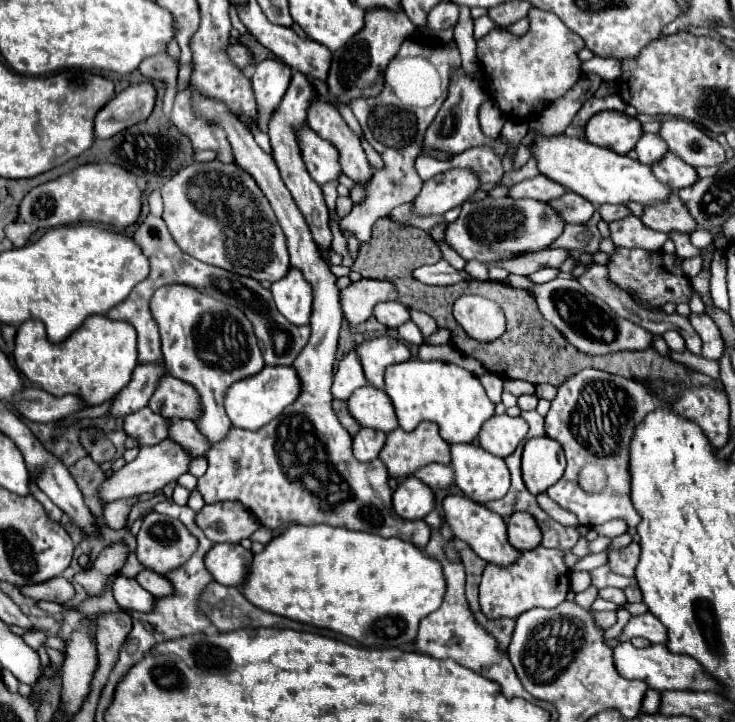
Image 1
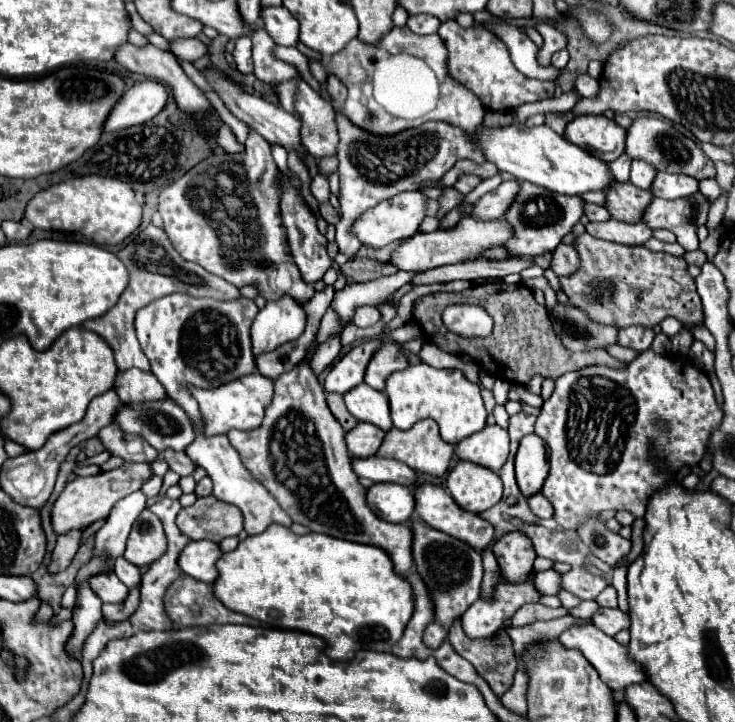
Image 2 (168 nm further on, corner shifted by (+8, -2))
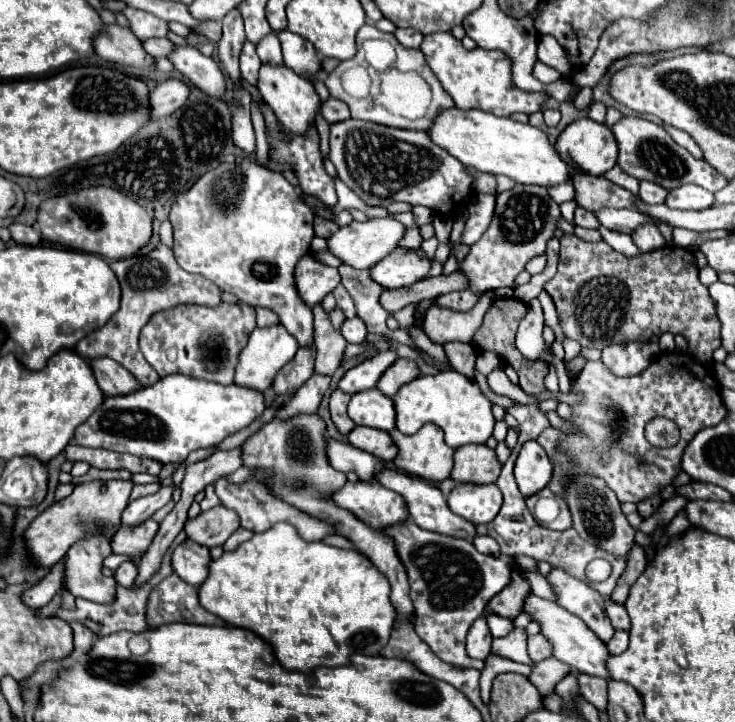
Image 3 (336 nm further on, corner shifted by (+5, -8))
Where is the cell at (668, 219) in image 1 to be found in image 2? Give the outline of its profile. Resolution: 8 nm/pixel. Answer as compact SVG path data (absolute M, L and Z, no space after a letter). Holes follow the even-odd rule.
M614 182L606 190L604 208L610 212L612 218L622 222L640 222L644 206L652 200L652 192L640 190L630 182Z

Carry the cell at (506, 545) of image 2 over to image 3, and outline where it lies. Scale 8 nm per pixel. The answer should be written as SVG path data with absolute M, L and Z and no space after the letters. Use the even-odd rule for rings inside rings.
M511 570L511 584L507 584L503 592L491 598L491 602L487 604L487 612L495 612L503 618L515 618L521 612L527 592L531 592L527 578L519 570Z

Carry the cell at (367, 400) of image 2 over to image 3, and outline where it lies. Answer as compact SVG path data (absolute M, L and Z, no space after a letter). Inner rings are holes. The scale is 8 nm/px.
M377 388L357 392L349 402L349 418L359 426L371 426L391 432L395 428L393 400L381 394Z

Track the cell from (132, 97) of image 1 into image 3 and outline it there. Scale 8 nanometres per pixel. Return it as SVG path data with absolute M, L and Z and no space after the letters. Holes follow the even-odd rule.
M167 80L157 84L149 96L151 120L157 120L157 116L171 116L185 104L187 96L189 96L189 86L181 80Z

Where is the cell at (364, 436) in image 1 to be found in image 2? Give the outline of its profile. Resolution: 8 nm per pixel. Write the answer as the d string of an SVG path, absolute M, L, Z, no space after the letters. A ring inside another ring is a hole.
M364 422L356 424L356 428L352 428L346 434L346 444L348 444L350 454L360 456L360 458L376 454L382 440L384 440L384 432L376 428L374 424L364 424Z

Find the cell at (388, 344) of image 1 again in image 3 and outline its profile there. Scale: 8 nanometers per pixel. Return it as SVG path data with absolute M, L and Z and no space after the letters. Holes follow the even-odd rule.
M397 358L395 364L391 364L391 368L387 368L387 372L383 372L383 376L381 376L379 382L377 382L377 388L379 388L385 396L393 398L395 392L397 392L403 384L411 382L411 380L417 378L417 376L419 376L419 368L417 368L415 362L411 362L411 360L407 360L407 358Z

